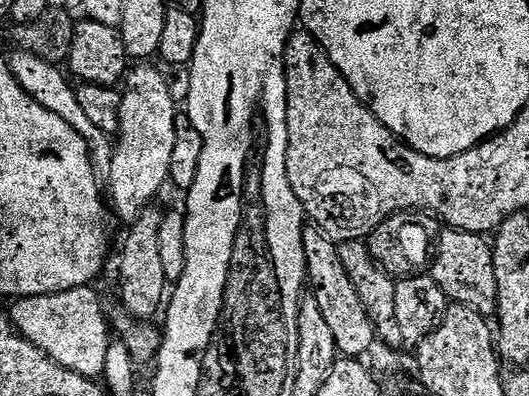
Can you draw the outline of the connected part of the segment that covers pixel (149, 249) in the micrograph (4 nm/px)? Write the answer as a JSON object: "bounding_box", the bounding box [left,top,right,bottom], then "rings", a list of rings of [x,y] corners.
{"bounding_box":[118,207,168,322],"rings":[[[146,207],[134,223],[129,225],[127,232],[130,233],[118,256],[118,292],[122,295],[122,304],[132,315],[139,316],[137,319],[142,322],[154,318],[150,316],[157,314],[158,307],[160,312],[168,296],[168,281],[163,259],[160,258],[160,228],[164,212],[156,207]]]}

